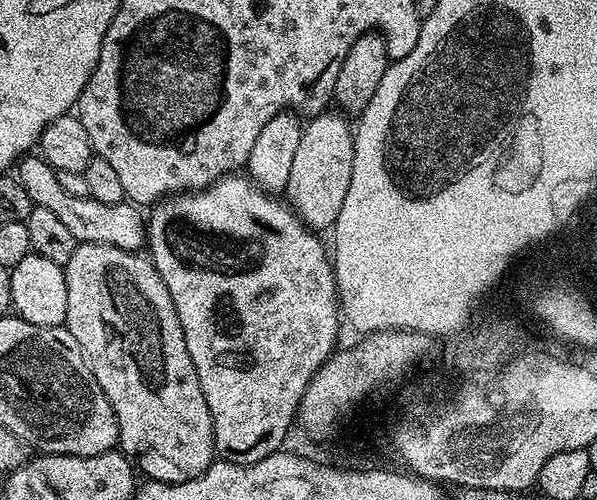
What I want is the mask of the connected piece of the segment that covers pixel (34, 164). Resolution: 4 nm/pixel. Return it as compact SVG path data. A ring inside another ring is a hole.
M26 156L17 163L16 177L18 182L28 192L35 206L49 208L51 212L72 231L78 242L91 242L92 244L108 244L125 250L141 251L148 242L148 226L144 221L137 205L129 201L116 204L100 204L100 200L84 196L66 194L60 185L58 171L41 156Z

